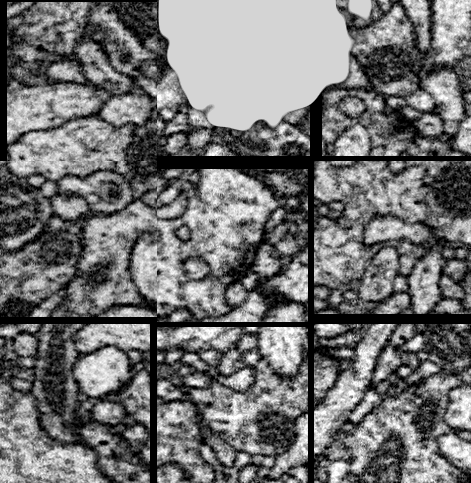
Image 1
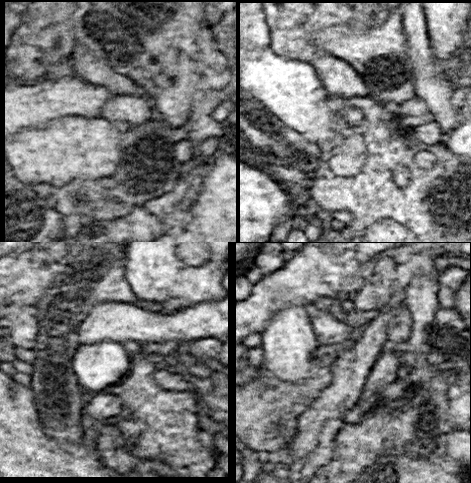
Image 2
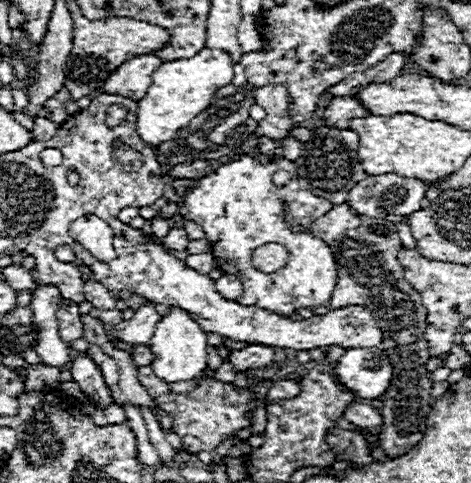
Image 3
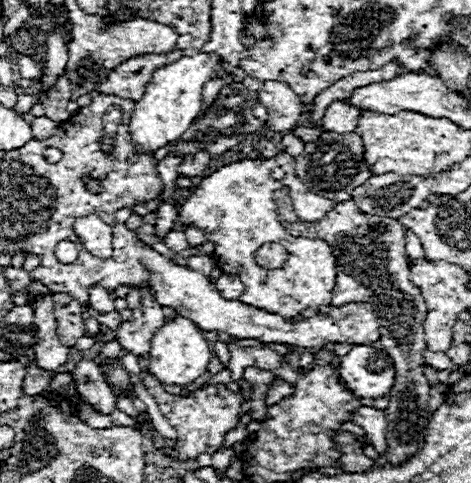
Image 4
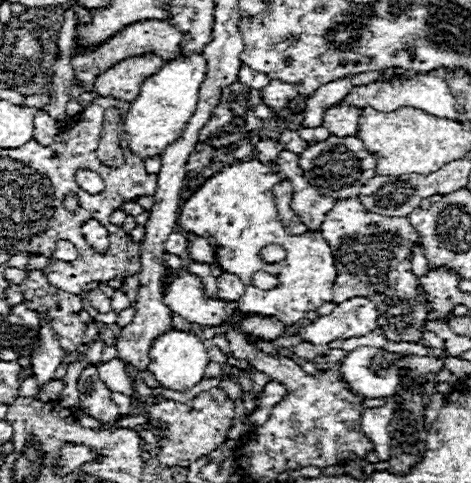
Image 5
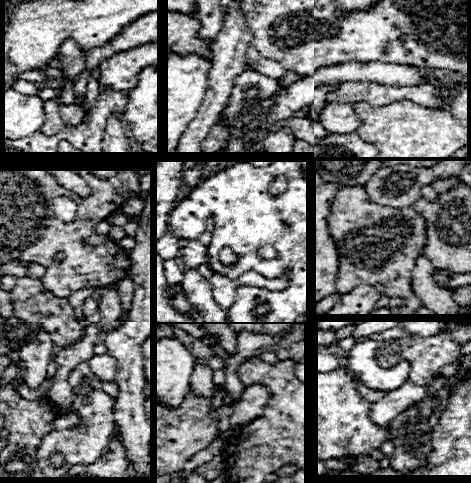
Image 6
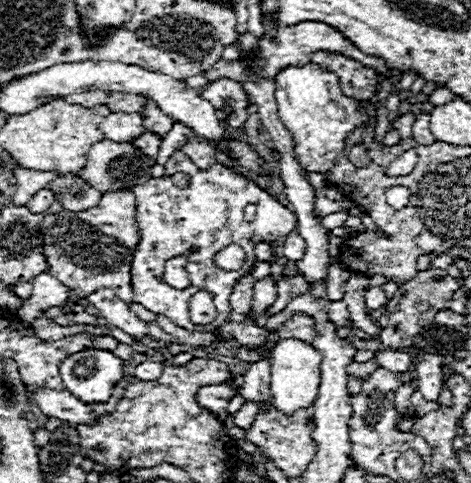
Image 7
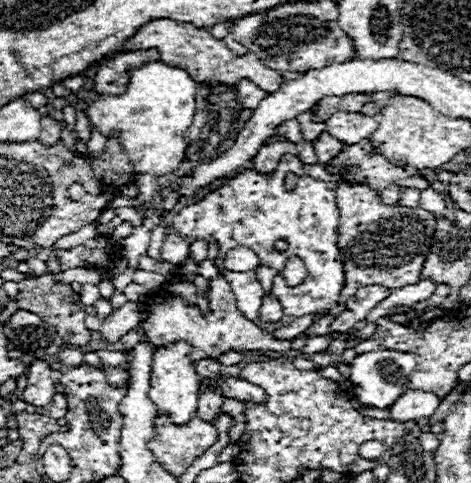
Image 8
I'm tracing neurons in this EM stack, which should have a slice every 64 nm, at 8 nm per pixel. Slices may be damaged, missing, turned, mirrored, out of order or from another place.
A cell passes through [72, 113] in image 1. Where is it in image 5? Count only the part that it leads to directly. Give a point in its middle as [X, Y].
[431, 94]

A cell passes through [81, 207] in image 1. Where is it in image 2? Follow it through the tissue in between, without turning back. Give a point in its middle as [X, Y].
[71, 224]

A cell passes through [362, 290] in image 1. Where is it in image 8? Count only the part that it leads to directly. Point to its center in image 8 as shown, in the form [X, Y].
[91, 293]

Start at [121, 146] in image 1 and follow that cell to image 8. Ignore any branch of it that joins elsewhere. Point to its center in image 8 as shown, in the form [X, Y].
[411, 134]

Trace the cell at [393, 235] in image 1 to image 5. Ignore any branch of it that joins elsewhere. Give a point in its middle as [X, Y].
[97, 236]

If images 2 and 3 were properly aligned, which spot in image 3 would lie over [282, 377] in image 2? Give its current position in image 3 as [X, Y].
[186, 376]

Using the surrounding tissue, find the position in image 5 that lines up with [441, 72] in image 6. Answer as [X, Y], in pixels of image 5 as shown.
[446, 77]

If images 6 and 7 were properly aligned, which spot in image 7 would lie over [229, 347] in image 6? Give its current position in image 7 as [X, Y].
[231, 345]

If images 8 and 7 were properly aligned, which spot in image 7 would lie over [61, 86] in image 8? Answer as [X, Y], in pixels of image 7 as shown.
[409, 86]

